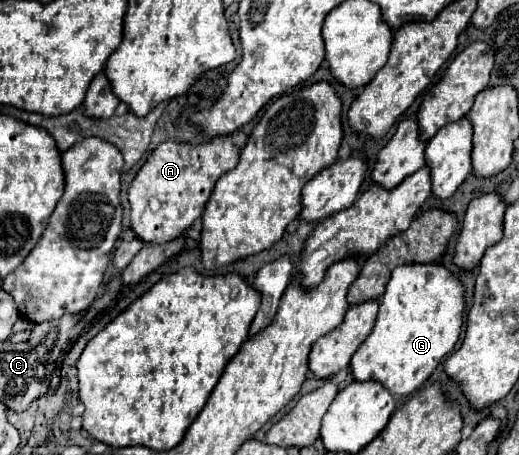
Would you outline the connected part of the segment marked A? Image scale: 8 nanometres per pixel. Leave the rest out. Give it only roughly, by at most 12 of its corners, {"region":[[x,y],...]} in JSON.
{"region":[[233,134],[165,140],[129,186],[131,228],[169,242],[193,226]]}

